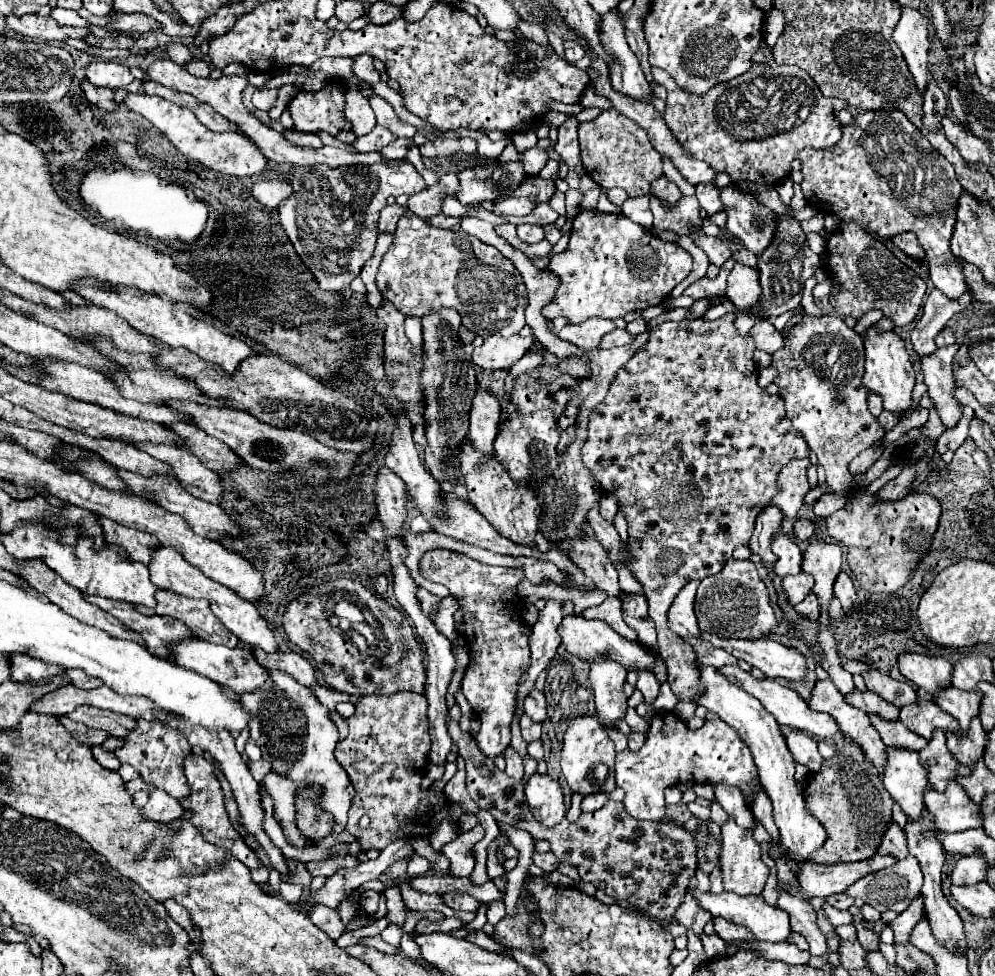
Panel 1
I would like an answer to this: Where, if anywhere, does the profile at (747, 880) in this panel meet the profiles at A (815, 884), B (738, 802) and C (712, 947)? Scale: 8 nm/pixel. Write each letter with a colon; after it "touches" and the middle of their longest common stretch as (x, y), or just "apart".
A: apart
B: touches (738, 825)
C: apart

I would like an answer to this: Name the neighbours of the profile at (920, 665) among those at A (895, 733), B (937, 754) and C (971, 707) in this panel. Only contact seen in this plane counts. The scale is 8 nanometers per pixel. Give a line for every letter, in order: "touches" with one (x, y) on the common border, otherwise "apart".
A: apart
B: apart
C: touches (941, 691)

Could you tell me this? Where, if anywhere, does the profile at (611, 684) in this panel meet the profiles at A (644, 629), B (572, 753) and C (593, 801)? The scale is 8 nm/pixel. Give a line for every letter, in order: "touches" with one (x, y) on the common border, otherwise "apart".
A: apart
B: touches (600, 722)
C: apart

